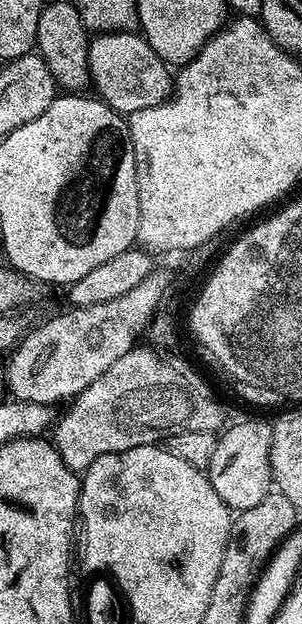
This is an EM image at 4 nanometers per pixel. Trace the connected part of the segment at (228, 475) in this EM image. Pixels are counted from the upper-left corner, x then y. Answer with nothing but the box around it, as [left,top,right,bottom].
[207,418,274,512]

